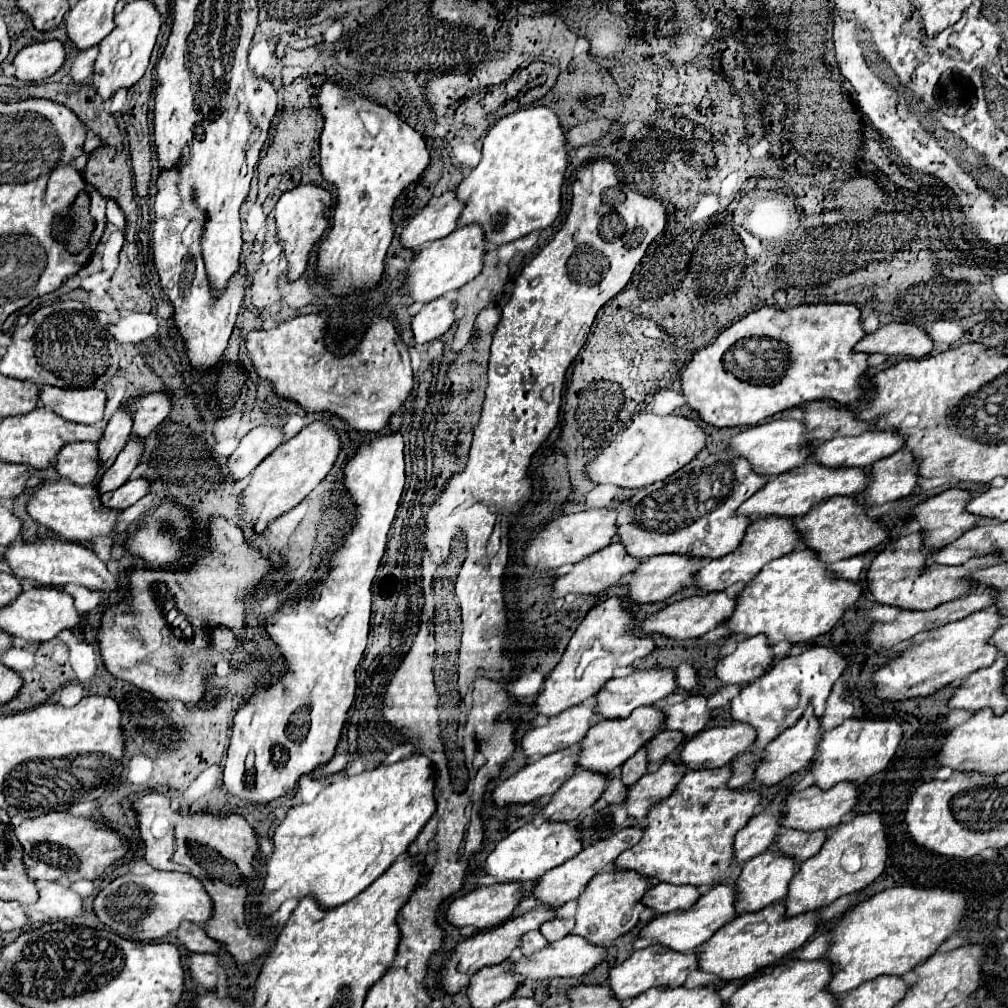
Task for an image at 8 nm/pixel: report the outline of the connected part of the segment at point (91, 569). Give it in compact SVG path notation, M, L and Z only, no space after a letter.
M38 538L30 544L26 542L14 542L4 550L4 562L10 566L12 574L18 578L28 578L34 580L42 586L66 586L70 582L82 584L88 590L118 590L116 576L108 572L106 564L90 552L86 546L78 542L68 542L68 540L56 540L56 538Z

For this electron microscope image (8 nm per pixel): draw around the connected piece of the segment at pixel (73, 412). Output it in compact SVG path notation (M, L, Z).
M40 386L40 404L56 412L60 418L78 424L94 424L102 420L106 394L98 388L64 390L56 386Z

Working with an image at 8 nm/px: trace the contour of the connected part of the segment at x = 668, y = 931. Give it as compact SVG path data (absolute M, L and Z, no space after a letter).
M726 884L712 886L712 890L704 896L700 896L700 900L690 910L678 910L678 912L668 912L668 914L656 916L650 924L646 924L640 930L638 938L640 940L652 940L652 944L664 946L668 950L692 952L702 942L706 942L720 926L730 922L734 916L736 916L734 914L734 888L726 886Z

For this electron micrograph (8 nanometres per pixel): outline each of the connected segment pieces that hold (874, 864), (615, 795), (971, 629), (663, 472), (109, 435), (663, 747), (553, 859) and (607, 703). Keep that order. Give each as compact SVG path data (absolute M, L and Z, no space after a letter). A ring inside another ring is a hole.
M876 812L860 814L854 820L840 824L826 838L822 850L810 860L804 860L800 864L800 870L794 874L784 902L786 918L820 910L830 902L838 900L840 896L860 892L884 872L886 858L888 858L888 842L886 842L882 820Z
M612 770L608 774L608 782L606 782L606 788L604 788L602 796L594 804L594 810L604 810L606 806L610 806L614 802L622 802L624 792L626 792L626 788L620 782L620 770Z
M986 608L980 610L978 614L970 614L958 622L940 626L930 630L924 638L918 638L912 642L902 654L894 656L886 666L878 668L870 682L874 684L876 698L880 700L890 700L890 702L900 702L900 700L910 700L910 698L924 698L940 688L958 682L966 678L968 674L976 672L978 668L990 666L996 656L1000 654L994 646L988 644L990 634L1000 626L1002 616L998 614L996 608Z
M640 414L632 424L618 434L618 444L608 444L592 462L584 466L584 474L594 484L614 484L620 488L644 488L662 478L668 478L686 466L704 448L706 432L698 420L684 416Z
M124 404L124 406L120 406L120 410L112 416L112 420L108 422L108 426L104 428L102 440L98 442L98 464L102 464L102 466L100 466L98 478L94 478L92 486L98 486L98 482L102 480L104 472L114 464L118 452L120 452L120 450L126 446L126 442L128 442L130 430L132 430L132 418L130 418L130 414L126 412L126 404Z
M666 730L662 734L656 734L652 740L648 740L648 744L644 748L648 750L648 760L650 762L660 762L668 754L672 754L682 742L684 742L682 734L678 734L674 730Z
M544 822L540 828L526 824L496 844L496 848L486 858L482 872L488 876L494 876L496 882L502 882L502 884L538 880L548 870L570 860L574 854L580 854L582 846L578 838L580 838L578 830L574 830L574 826L566 822Z
M652 668L652 670L636 670L624 678L612 678L606 682L606 686L602 686L598 690L598 694L594 696L594 712L602 718L602 720L618 720L618 718L626 718L632 710L636 710L638 706L650 706L662 698L666 698L668 694L672 694L676 690L676 678L672 670L660 670L660 668Z

